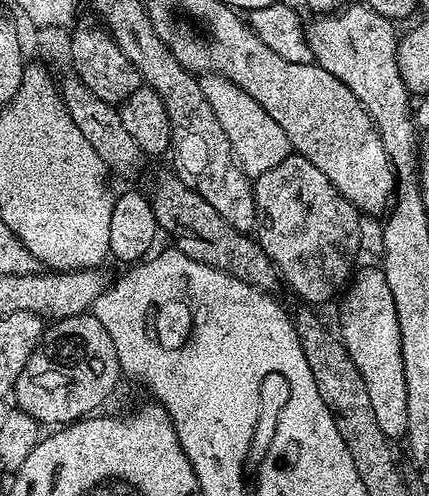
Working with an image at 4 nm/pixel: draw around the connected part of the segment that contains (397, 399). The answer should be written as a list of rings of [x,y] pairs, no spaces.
[[[380,266],[359,269],[352,276],[342,299],[339,311],[340,339],[363,377],[379,427],[390,440],[397,441],[399,437],[404,438],[409,430],[407,379],[403,368],[398,315],[384,270]]]

